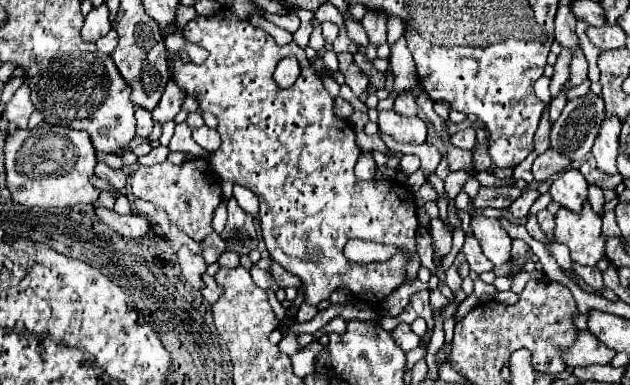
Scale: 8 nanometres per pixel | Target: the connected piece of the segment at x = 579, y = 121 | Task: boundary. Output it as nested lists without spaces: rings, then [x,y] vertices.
[[[584,98],[570,100],[560,118],[552,126],[550,148],[568,156],[572,162],[582,162],[590,152],[594,138],[598,136],[600,122],[604,118],[604,102],[588,104]]]

